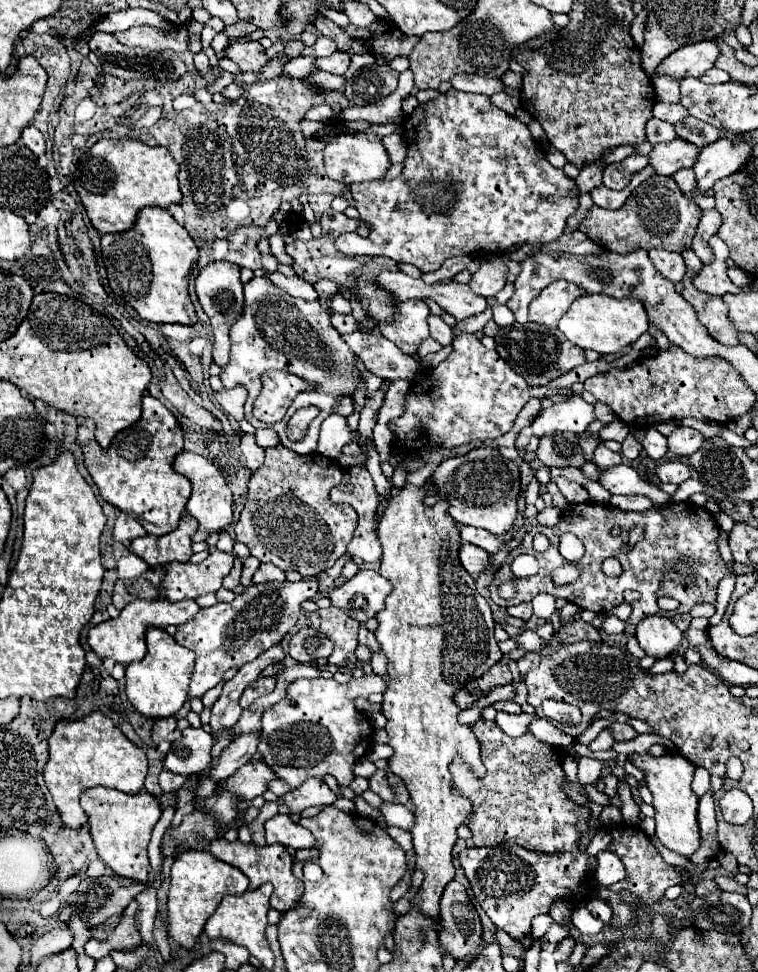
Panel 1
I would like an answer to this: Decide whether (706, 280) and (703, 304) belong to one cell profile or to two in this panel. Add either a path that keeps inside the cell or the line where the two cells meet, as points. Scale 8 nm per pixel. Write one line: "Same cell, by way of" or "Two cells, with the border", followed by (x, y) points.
Two cells, with the border (697, 274), (696, 278), (694, 278), (694, 281), (692, 282), (696, 290), (699, 290), (700, 292), (705, 292), (706, 294), (722, 297)

